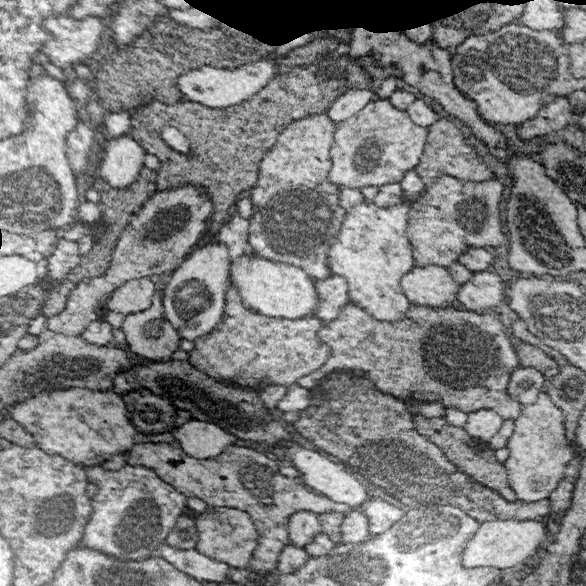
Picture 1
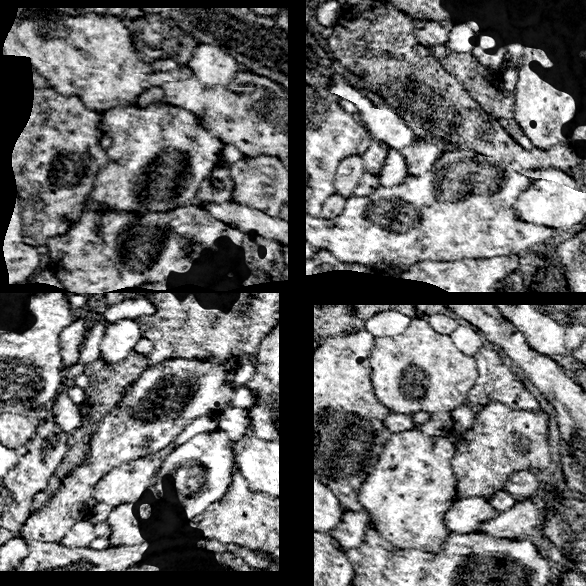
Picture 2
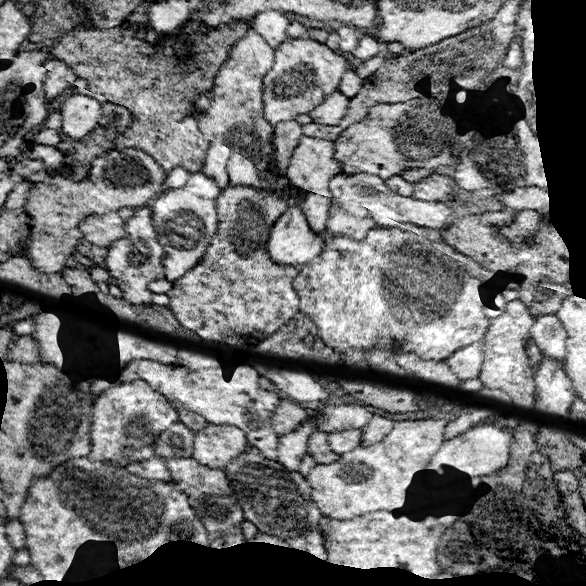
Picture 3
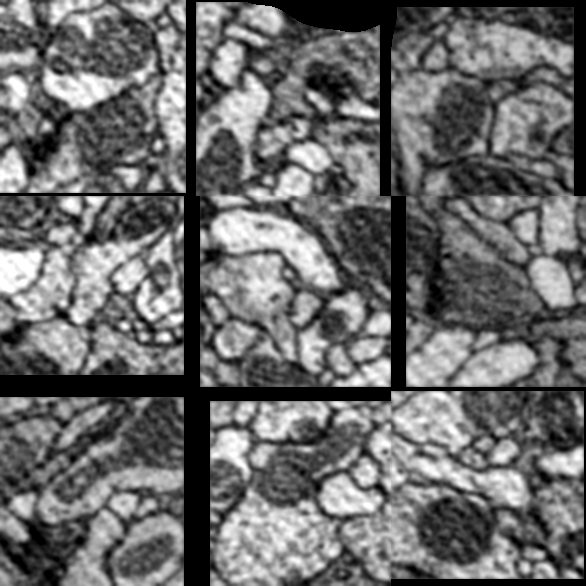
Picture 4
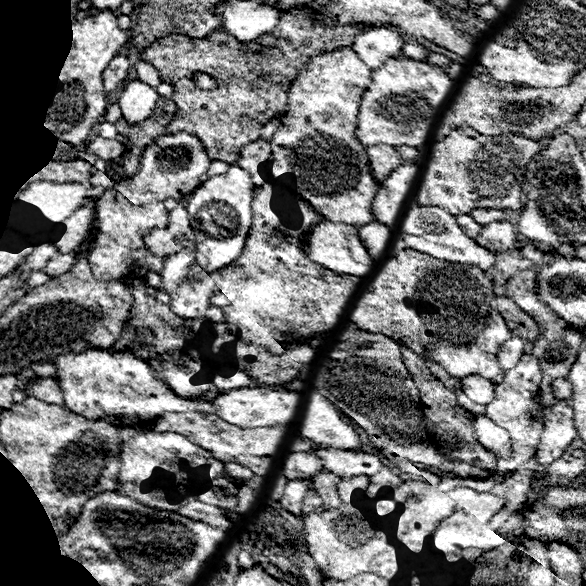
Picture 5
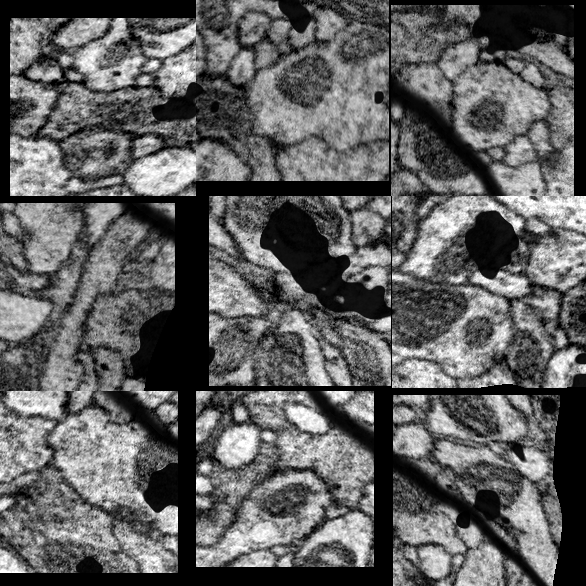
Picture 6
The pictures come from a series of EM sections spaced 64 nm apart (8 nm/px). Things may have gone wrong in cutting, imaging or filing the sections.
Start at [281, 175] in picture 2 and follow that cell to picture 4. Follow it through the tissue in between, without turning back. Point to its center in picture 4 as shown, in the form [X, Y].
[231, 341]

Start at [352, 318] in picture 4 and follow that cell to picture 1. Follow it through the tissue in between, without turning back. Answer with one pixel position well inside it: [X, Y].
[293, 558]

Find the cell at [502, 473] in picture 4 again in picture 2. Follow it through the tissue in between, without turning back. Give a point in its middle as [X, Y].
[470, 513]

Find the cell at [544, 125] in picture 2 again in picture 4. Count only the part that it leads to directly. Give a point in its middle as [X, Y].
[559, 235]

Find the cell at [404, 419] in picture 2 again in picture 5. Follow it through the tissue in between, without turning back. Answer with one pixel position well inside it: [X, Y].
[383, 159]

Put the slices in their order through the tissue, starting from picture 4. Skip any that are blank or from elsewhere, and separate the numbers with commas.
4, 3, 5, 6, 1, 2

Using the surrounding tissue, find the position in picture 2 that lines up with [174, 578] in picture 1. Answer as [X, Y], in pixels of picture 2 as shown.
[207, 225]

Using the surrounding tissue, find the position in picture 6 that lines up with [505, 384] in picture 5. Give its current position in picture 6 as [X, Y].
[468, 560]

